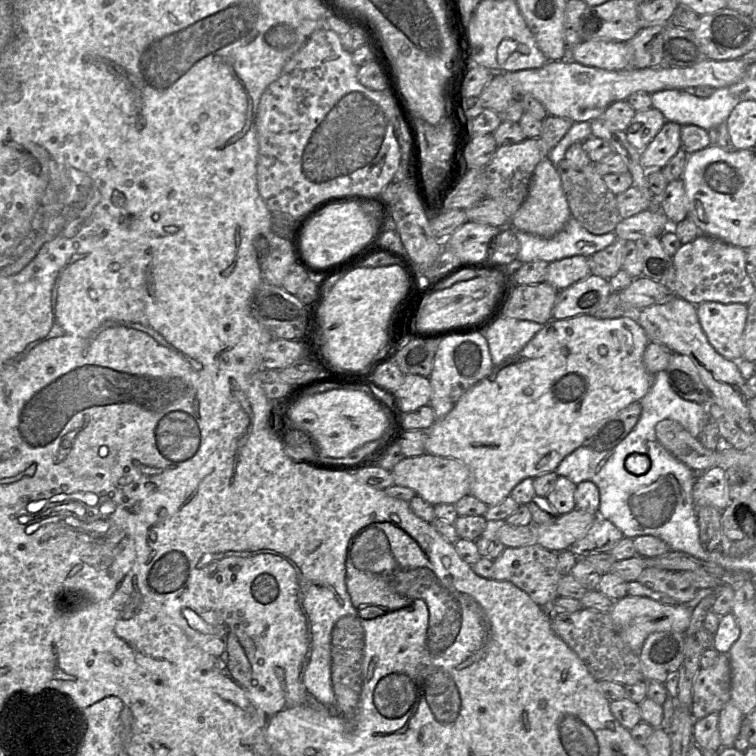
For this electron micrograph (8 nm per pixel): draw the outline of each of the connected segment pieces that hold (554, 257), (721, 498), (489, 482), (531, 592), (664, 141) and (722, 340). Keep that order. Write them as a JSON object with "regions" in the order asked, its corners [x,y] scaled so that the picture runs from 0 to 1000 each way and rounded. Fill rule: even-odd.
{"regions":[[[[757,286],[743,304],[726,315],[708,312],[680,302],[679,307],[687,320],[683,343],[690,348],[713,344],[728,348],[761,337],[780,340],[816,316],[811,307],[796,311],[779,308]]],[[[942,618],[930,626],[922,626],[922,632],[917,643],[917,659],[921,668],[921,680],[923,669],[944,669],[956,676],[963,668],[963,639],[959,622],[954,618]]],[[[827,415],[817,421],[792,422],[783,417],[765,417],[749,422],[729,422],[718,430],[696,458],[683,470],[660,483],[652,483],[642,500],[626,509],[606,529],[601,540],[586,553],[577,554],[565,569],[562,597],[566,601],[601,606],[614,612],[622,623],[622,655],[630,657],[646,671],[663,665],[679,646],[692,634],[706,632],[722,624],[734,624],[741,611],[761,594],[770,590],[782,570],[798,556],[813,549],[837,532],[845,532],[860,516],[864,499],[851,479],[853,460],[860,448],[843,426],[839,415]]],[[[713,720],[690,724],[669,724],[653,742],[651,766],[673,769],[696,783],[713,802],[720,802],[737,787],[737,775],[743,761],[737,749],[737,733]]],[[[882,160],[856,194],[847,201],[847,214],[856,225],[876,224],[901,197],[901,165]]],[[[934,398],[921,405],[921,413],[926,431],[944,462],[962,475],[981,475],[989,405]]]]}

